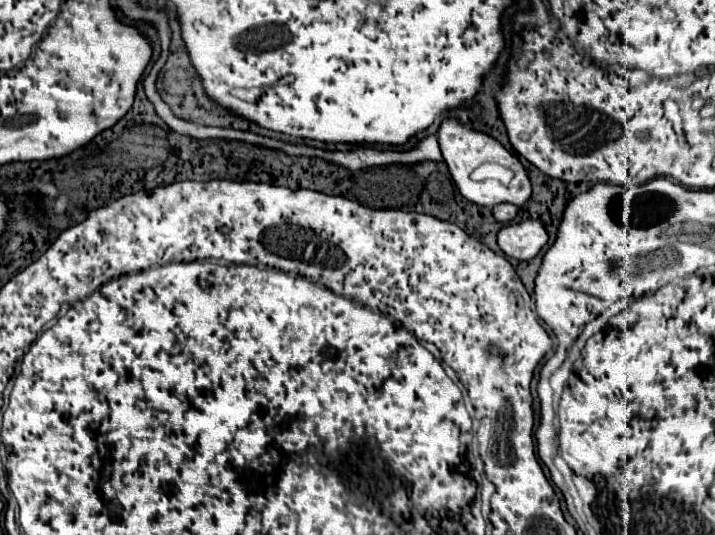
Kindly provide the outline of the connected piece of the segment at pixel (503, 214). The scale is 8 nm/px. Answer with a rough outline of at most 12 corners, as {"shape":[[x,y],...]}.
{"shape":[[494,205],[492,215],[498,223],[508,223],[516,217],[516,205]]}

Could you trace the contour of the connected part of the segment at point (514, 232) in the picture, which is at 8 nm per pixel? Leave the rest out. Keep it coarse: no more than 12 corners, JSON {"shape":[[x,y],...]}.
{"shape":[[540,221],[504,225],[498,247],[528,261],[548,243]]}

